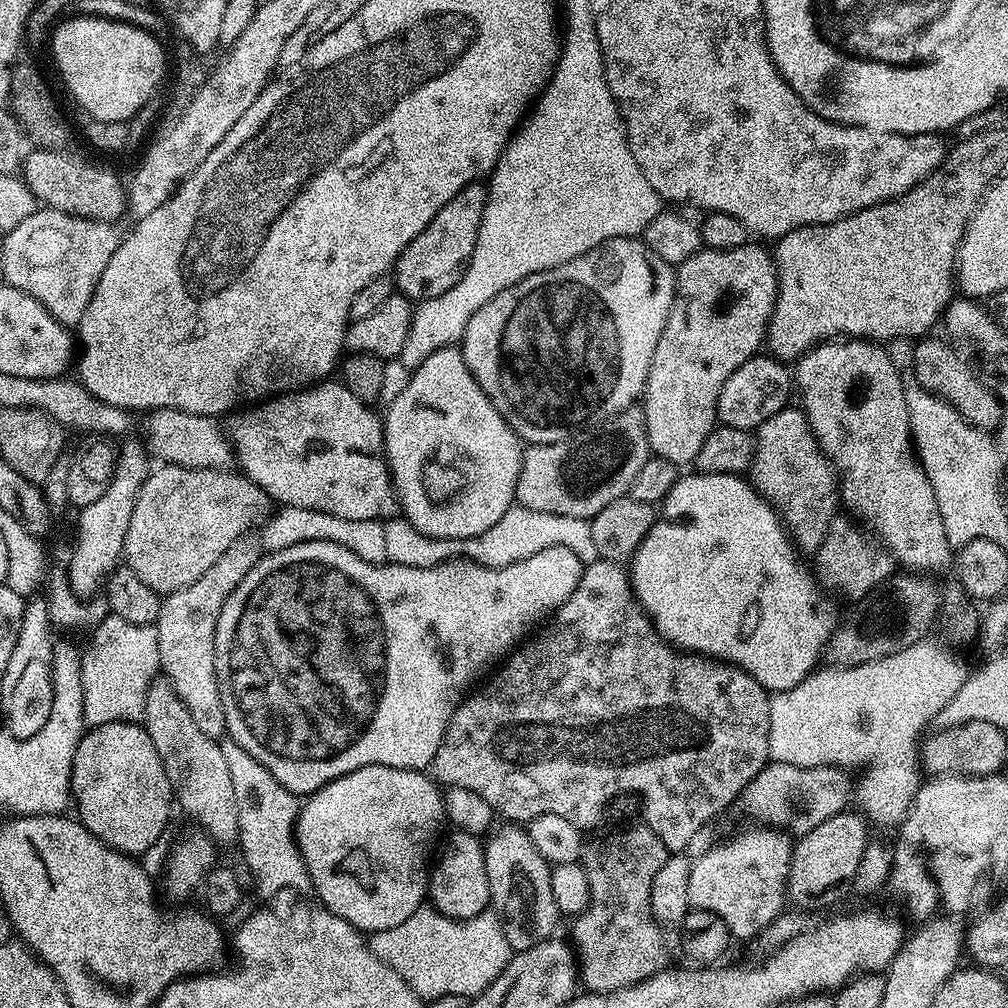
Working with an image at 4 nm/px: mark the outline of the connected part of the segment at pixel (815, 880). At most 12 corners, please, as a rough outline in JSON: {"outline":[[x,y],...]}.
{"outline":[[845,810],[799,837],[787,899],[849,895],[869,821]]}

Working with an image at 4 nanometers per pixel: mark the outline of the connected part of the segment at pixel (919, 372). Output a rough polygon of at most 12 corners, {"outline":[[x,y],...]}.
{"outline":[[920,338],[915,383],[975,428],[1005,419],[1000,397],[947,339]]}

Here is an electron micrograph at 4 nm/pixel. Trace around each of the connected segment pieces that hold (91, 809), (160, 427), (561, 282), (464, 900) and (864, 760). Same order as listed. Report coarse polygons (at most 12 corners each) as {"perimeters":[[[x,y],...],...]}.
{"perimeters":[[[139,723],[88,728],[72,763],[79,819],[133,858],[174,810]],[[149,411],[146,447],[183,468],[231,469],[217,417]],[[607,240],[494,294],[464,361],[528,444],[643,397],[676,273]],[[456,830],[431,865],[427,899],[455,920],[489,911],[481,837]],[[940,644],[824,666],[770,699],[769,757],[868,764],[855,807],[898,826],[918,741],[970,675]]]}

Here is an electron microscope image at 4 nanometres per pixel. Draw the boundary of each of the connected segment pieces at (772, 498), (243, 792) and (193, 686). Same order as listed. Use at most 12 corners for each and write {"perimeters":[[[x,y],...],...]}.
{"perimeters":[[[799,407],[756,427],[746,473],[797,549],[815,554],[842,504]],[[219,741],[238,847],[260,892],[309,887],[301,801],[238,742]],[[239,536],[190,586],[163,597],[160,666],[198,730],[226,732],[216,627],[260,561]]]}

